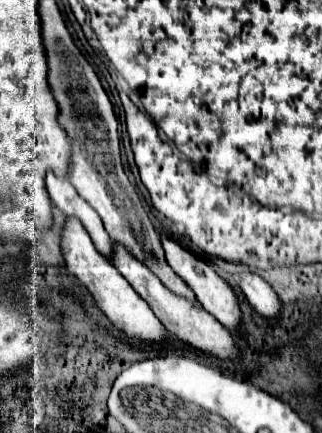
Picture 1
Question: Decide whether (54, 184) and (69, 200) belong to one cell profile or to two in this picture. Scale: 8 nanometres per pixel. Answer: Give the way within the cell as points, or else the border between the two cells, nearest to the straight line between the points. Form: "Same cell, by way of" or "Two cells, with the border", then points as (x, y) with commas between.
Same cell, by way of (65, 190)

